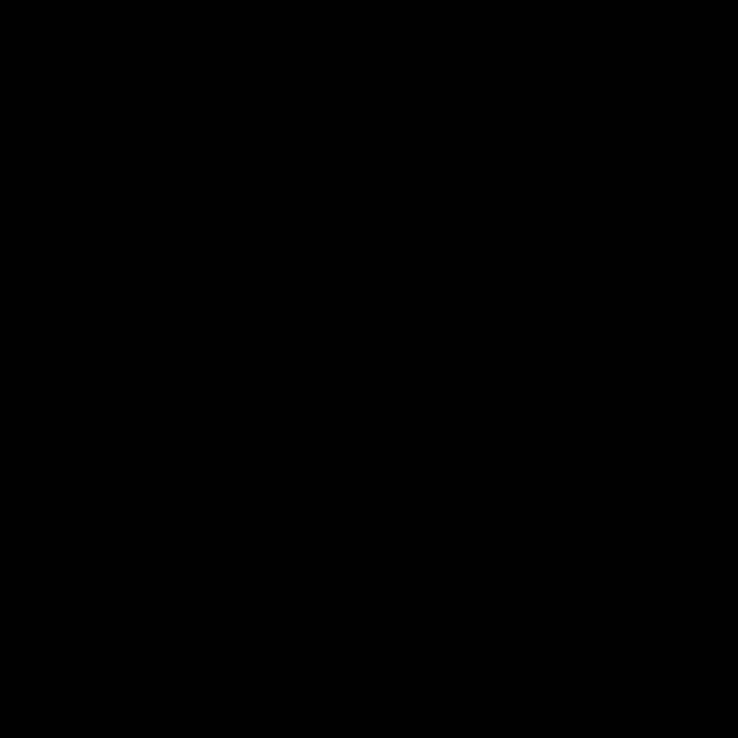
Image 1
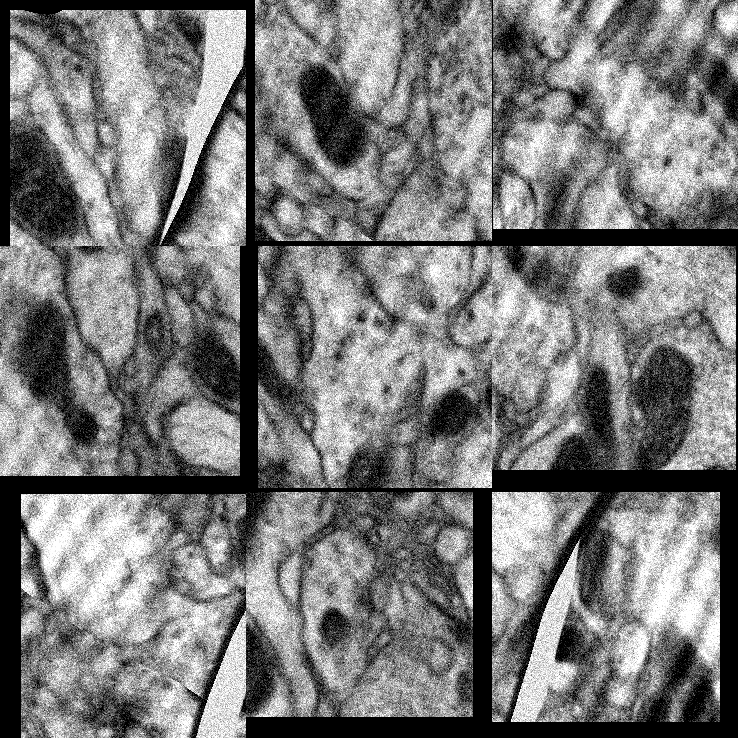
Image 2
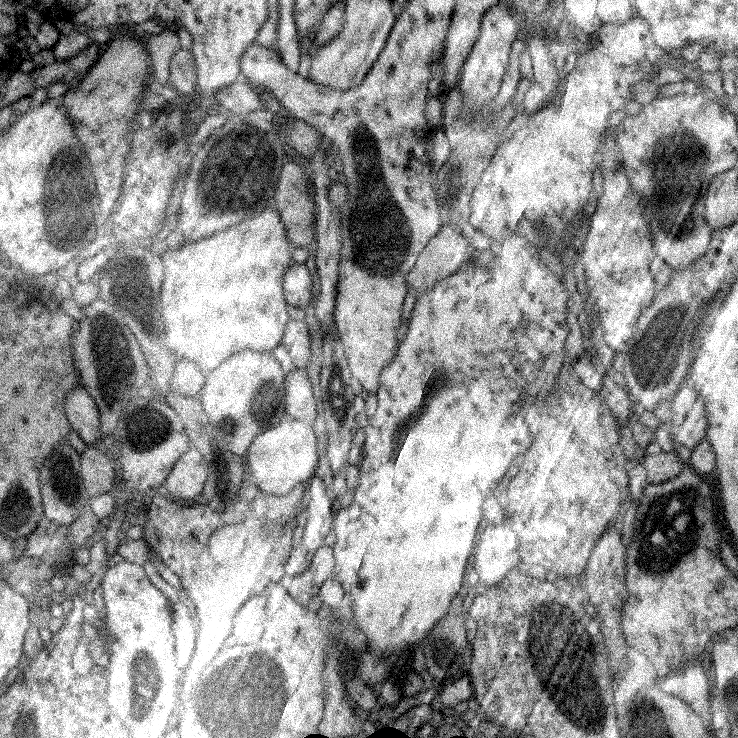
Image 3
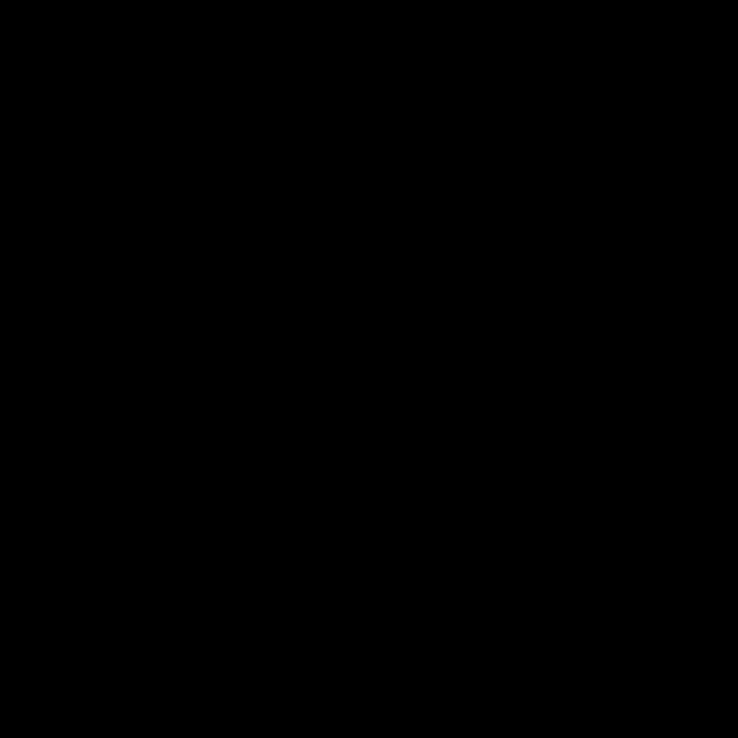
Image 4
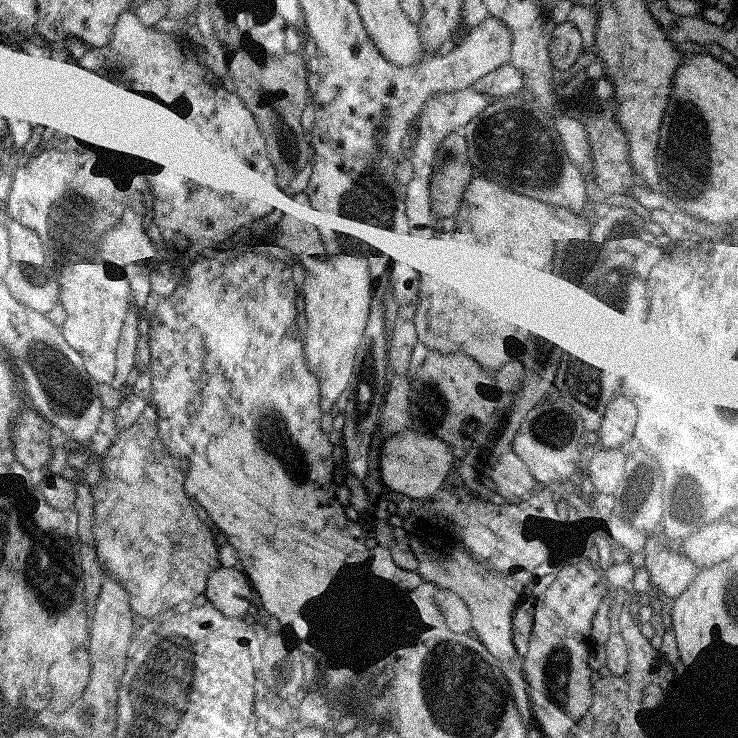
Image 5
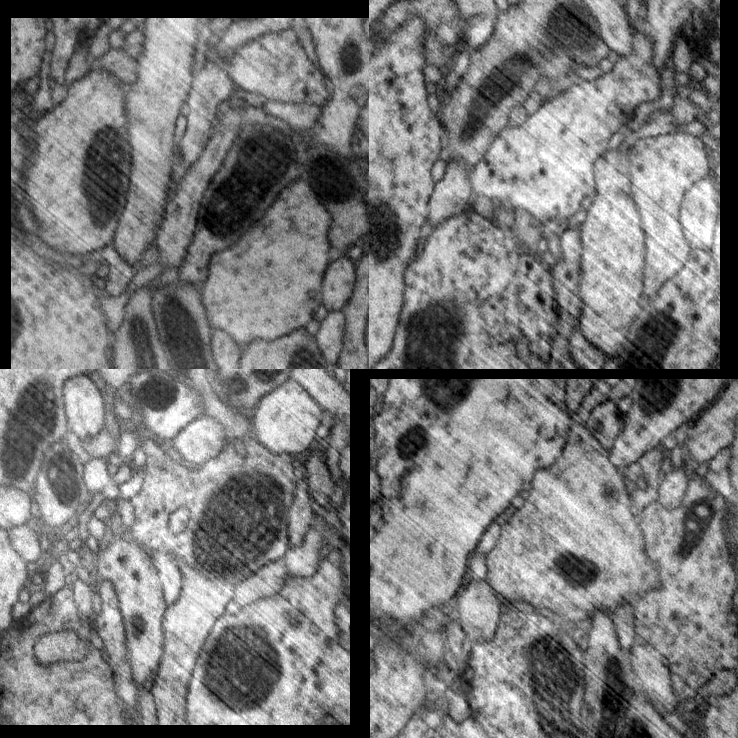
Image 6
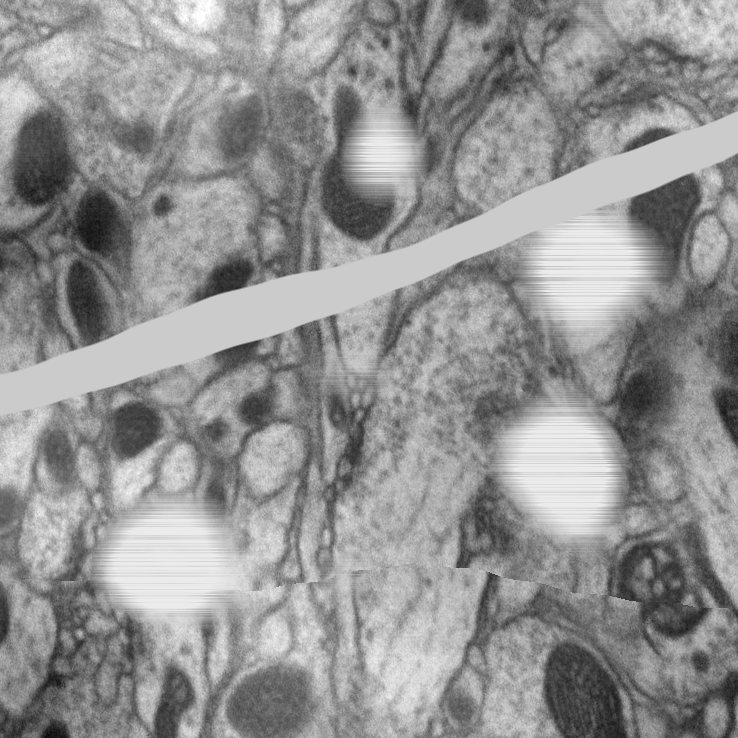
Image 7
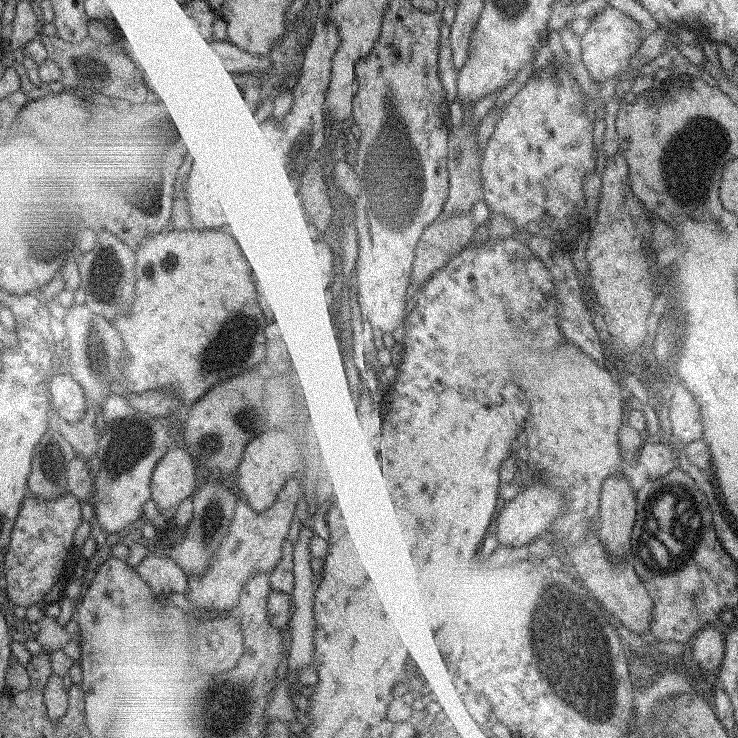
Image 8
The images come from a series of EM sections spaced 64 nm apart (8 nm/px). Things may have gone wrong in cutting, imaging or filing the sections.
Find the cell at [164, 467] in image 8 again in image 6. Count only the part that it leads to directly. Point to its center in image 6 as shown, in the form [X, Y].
[202, 440]

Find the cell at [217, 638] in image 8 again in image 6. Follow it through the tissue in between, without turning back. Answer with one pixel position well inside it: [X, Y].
[266, 584]

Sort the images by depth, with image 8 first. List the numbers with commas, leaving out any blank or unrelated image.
8, 7, 3, 5, 2, 6

